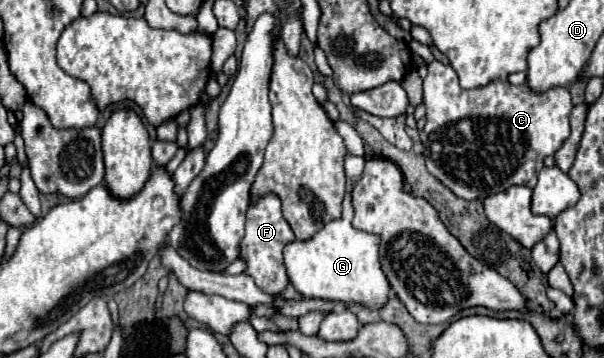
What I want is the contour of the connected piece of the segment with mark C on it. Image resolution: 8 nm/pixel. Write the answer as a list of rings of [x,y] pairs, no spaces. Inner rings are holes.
[[[438,60],[428,64],[428,76],[424,78],[424,104],[426,104],[426,126],[420,134],[424,144],[424,158],[428,172],[450,188],[458,198],[474,200],[486,198],[488,194],[502,192],[514,184],[534,188],[536,174],[544,168],[544,158],[552,156],[570,134],[570,112],[574,108],[570,92],[564,86],[552,88],[544,94],[534,94],[528,86],[514,86],[506,80],[492,80],[486,86],[464,90],[458,84],[458,74],[452,66]]]

